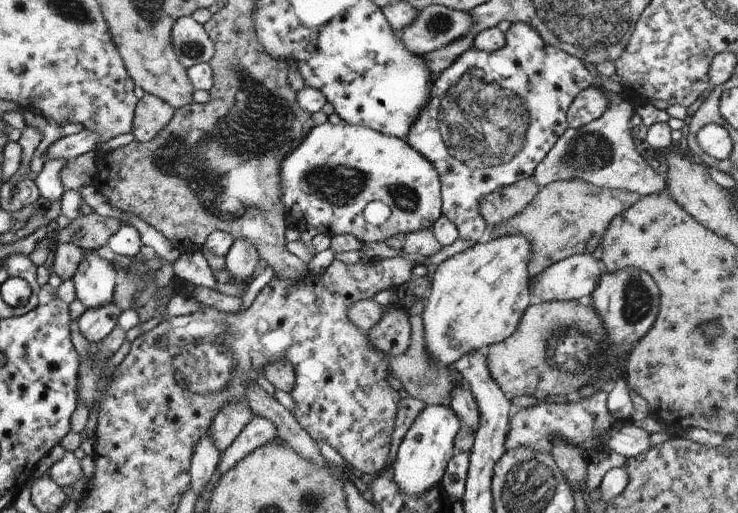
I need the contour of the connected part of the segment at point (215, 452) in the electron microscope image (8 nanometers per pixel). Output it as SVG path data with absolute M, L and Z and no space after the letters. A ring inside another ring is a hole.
M212 436L210 438L200 438L197 441L197 446L194 446L192 464L190 466L193 474L193 490L197 496L200 496L204 492L206 484L214 476L220 458L220 450L214 446Z

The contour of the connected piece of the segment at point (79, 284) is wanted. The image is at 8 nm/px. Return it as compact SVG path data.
M96 249L86 250L84 260L71 278L77 299L87 309L113 302L116 271L112 262L100 257Z

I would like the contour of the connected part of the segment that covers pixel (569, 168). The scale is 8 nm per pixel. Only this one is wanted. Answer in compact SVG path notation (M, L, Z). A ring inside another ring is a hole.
M584 62L587 70L593 76L594 84L604 90L606 94L606 100L608 100L608 108L606 112L584 125L580 128L568 128L566 132L562 134L556 141L556 144L549 150L548 154L544 157L544 160L538 164L537 168L534 168L534 180L538 184L539 188L544 188L551 182L574 180L584 180L597 187L607 189L620 189L626 191L636 192L640 197L645 197L650 194L658 194L662 190L667 190L668 184L666 184L666 177L658 175L658 171L649 165L646 158L641 154L640 147L636 147L634 142L634 135L631 133L633 125L631 123L631 117L635 113L635 105L632 100L627 96L625 91L618 91L617 88L610 88L606 83L605 78L598 72L594 64L590 62Z

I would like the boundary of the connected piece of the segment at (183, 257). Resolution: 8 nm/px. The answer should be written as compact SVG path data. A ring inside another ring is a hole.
M182 249L179 258L171 265L175 278L215 290L217 281L201 250Z

